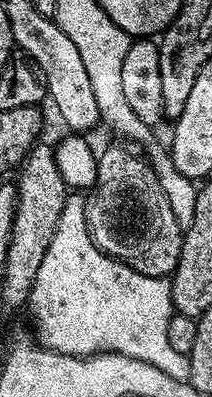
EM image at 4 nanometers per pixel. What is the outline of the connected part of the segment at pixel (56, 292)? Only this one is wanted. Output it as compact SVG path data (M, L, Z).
M69 195L66 199L54 237L50 240L45 258L38 268L27 302L32 307L35 340L45 349L71 357L91 357L94 353L121 353L142 363L150 363L158 367L158 371L166 371L170 379L188 381L189 354L174 351L174 347L170 347L170 339L166 339L166 327L174 312L171 280L167 276L151 277L139 274L100 250L89 233L84 203L85 198L80 195Z

